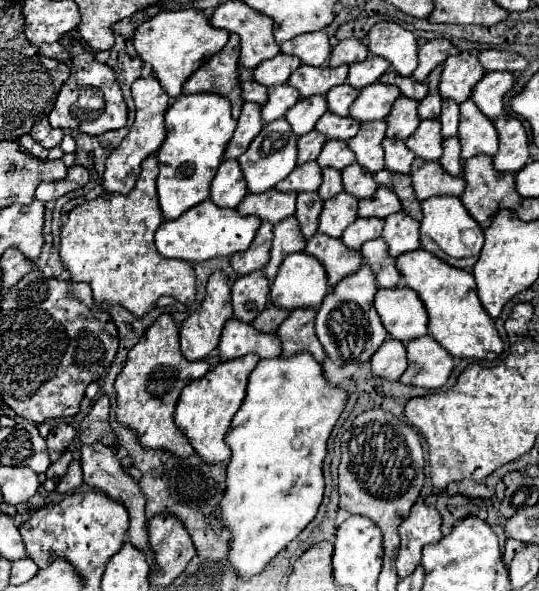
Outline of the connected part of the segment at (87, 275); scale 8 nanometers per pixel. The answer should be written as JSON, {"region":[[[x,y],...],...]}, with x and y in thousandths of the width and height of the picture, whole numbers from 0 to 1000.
{"region":[[[282,259],[267,269],[263,293],[241,327],[193,327],[160,340],[130,357],[126,377],[115,384],[111,435],[134,462],[134,475],[163,479],[178,513],[223,513],[252,536],[275,530],[301,499],[319,499],[345,516],[364,499],[364,462],[356,448],[330,445],[330,438],[301,438],[286,418],[286,394],[304,374],[293,350],[289,299],[293,266]]]}

